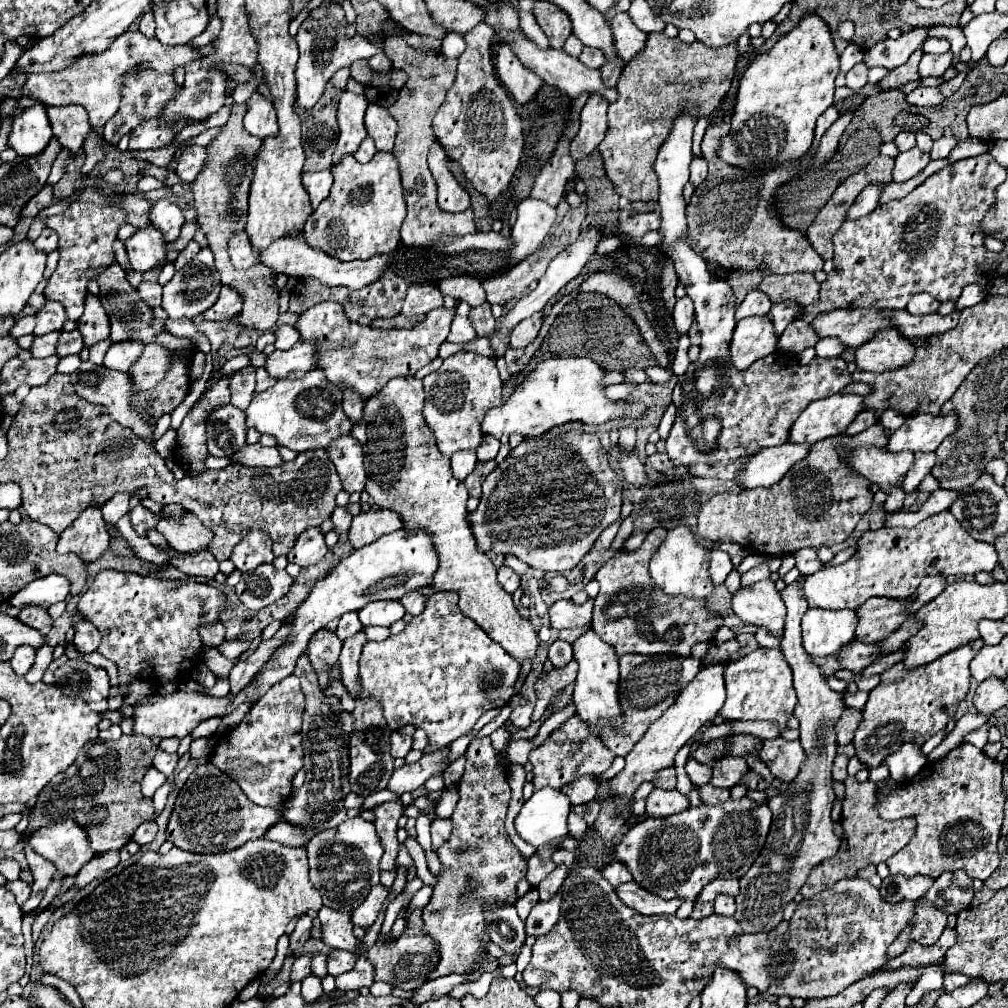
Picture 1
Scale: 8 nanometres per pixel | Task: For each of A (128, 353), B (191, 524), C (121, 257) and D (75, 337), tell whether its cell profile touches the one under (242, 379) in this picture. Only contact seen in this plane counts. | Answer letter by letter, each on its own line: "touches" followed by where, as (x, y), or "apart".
A: apart
B: apart
C: apart
D: apart

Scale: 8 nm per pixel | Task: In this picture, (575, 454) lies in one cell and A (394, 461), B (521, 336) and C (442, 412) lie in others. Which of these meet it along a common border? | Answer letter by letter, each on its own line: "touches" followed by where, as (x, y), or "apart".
A: touches (473, 535)
B: apart
C: apart

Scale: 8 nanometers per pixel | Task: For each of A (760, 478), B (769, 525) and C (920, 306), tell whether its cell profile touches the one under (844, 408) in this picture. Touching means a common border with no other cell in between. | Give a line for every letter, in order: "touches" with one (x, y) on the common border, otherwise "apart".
A: touches (799, 443)
B: touches (828, 437)
C: apart

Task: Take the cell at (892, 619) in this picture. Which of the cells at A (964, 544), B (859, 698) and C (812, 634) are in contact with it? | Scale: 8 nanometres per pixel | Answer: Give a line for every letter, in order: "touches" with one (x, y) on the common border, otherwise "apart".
A: touches (880, 597)
B: apart
C: touches (856, 622)

